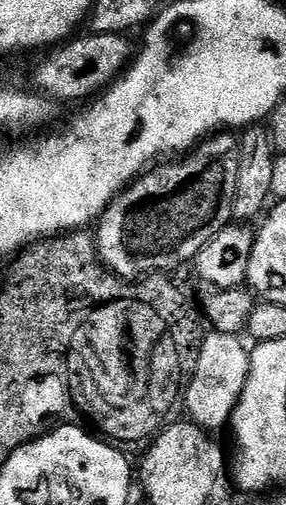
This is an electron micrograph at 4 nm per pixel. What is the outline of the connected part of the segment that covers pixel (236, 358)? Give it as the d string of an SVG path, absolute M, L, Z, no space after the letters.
M207 333L204 348L196 368L188 378L184 390L184 406L190 409L189 417L207 432L215 432L223 426L229 427L238 401L246 388L250 376L250 350L236 334Z

